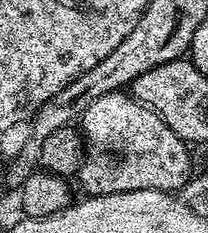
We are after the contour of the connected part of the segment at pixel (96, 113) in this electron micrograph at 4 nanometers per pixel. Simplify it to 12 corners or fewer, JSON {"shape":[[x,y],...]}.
{"shape":[[111,90],[85,108],[85,195],[175,192],[189,147]]}

